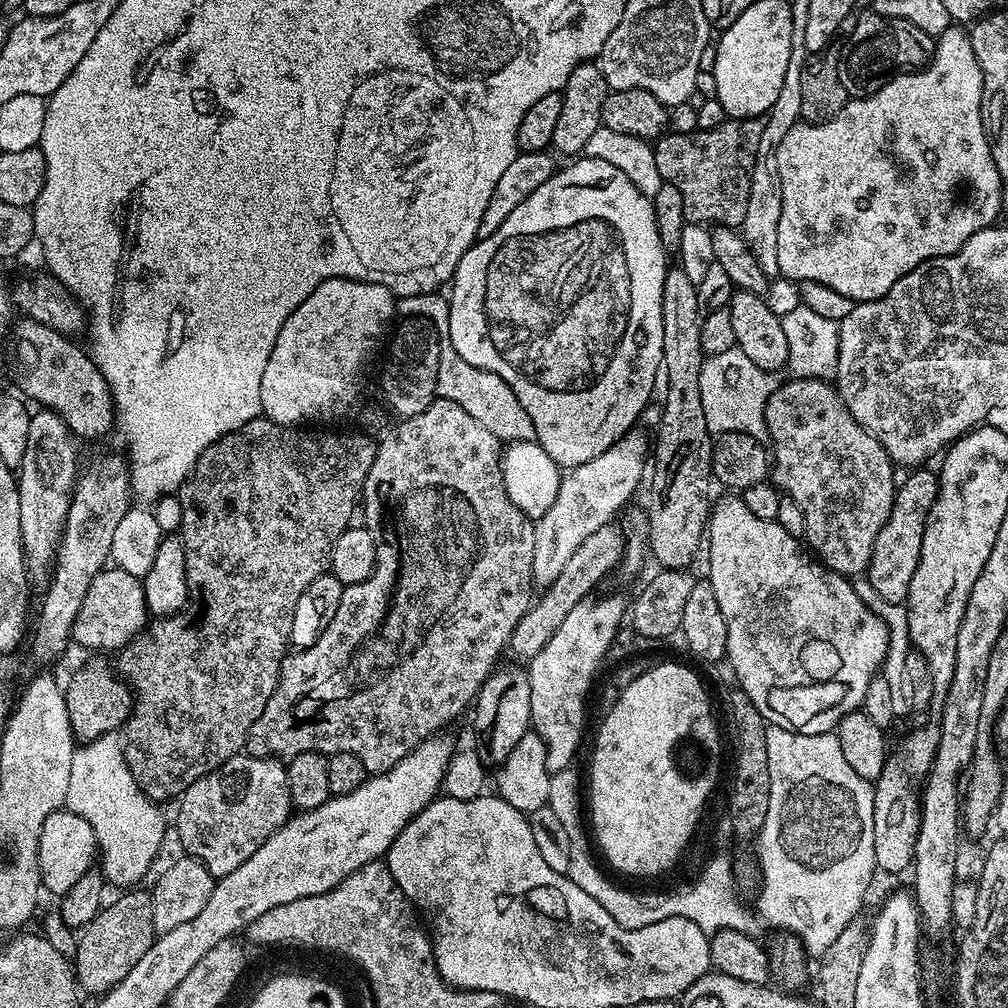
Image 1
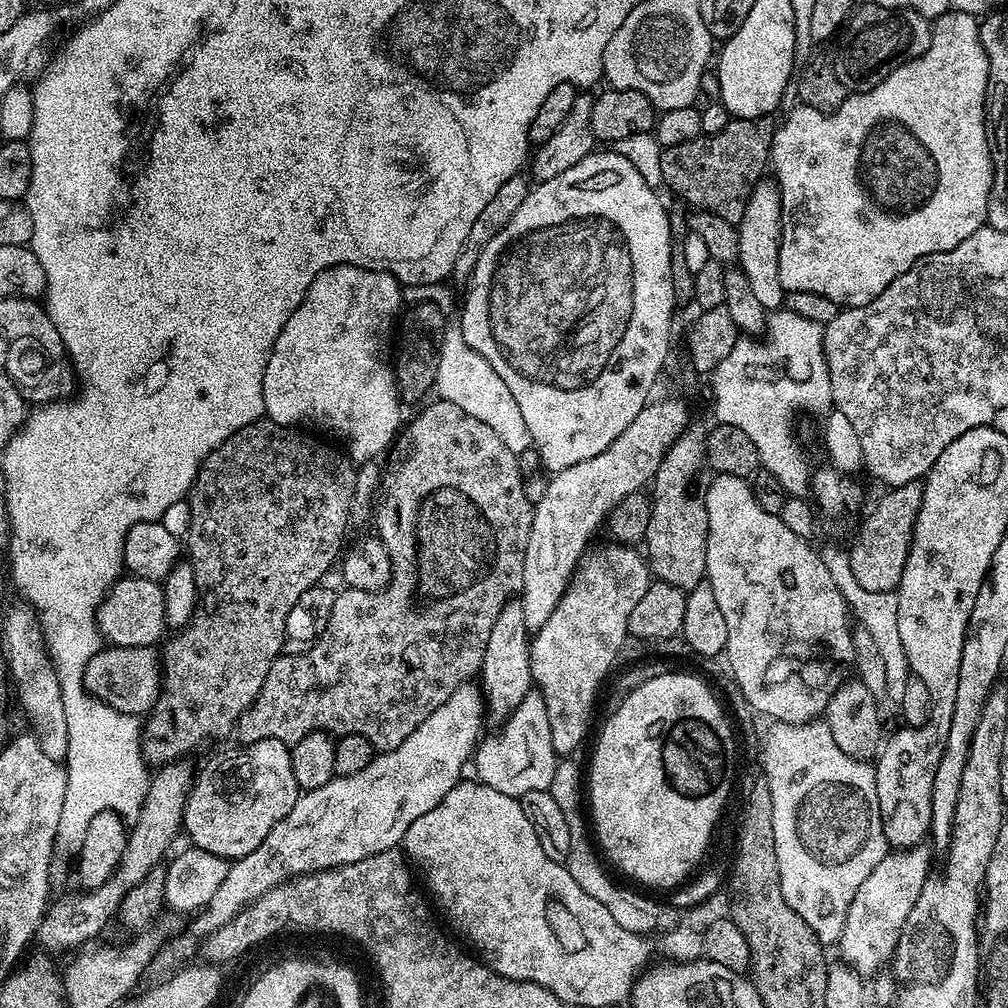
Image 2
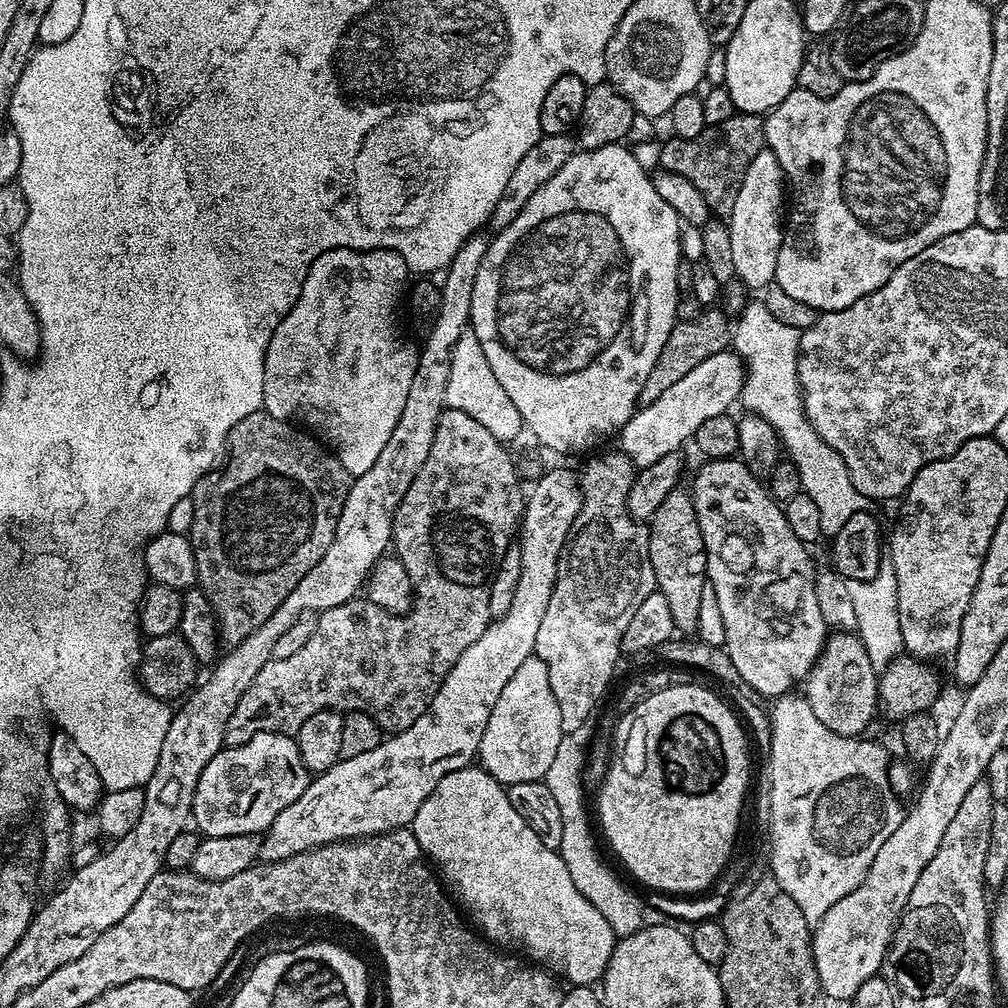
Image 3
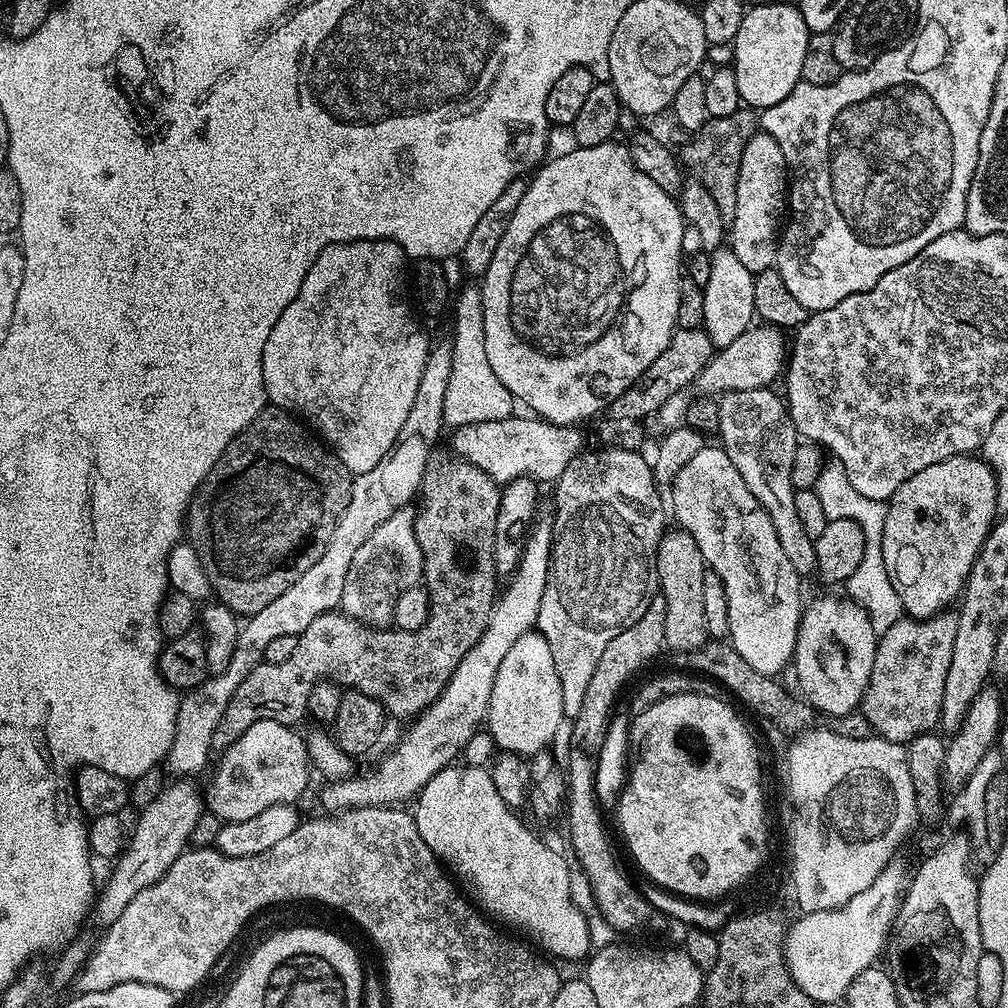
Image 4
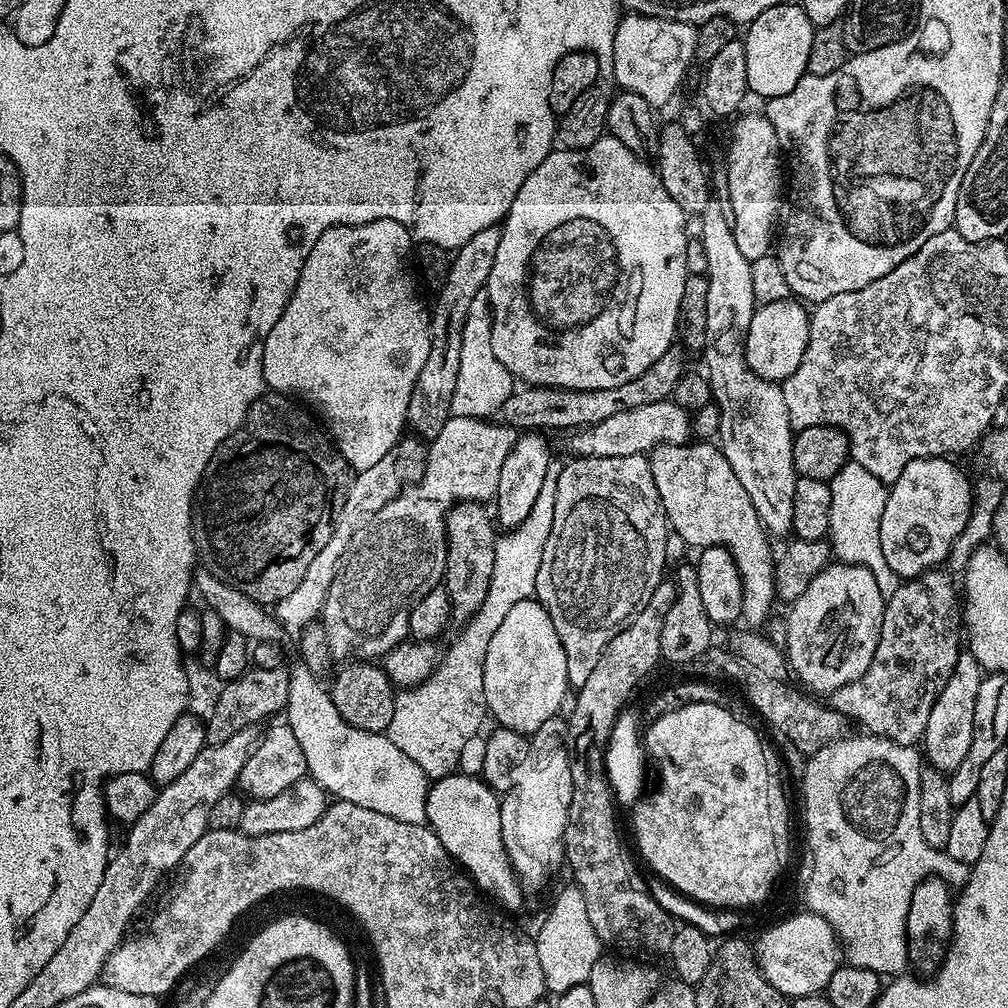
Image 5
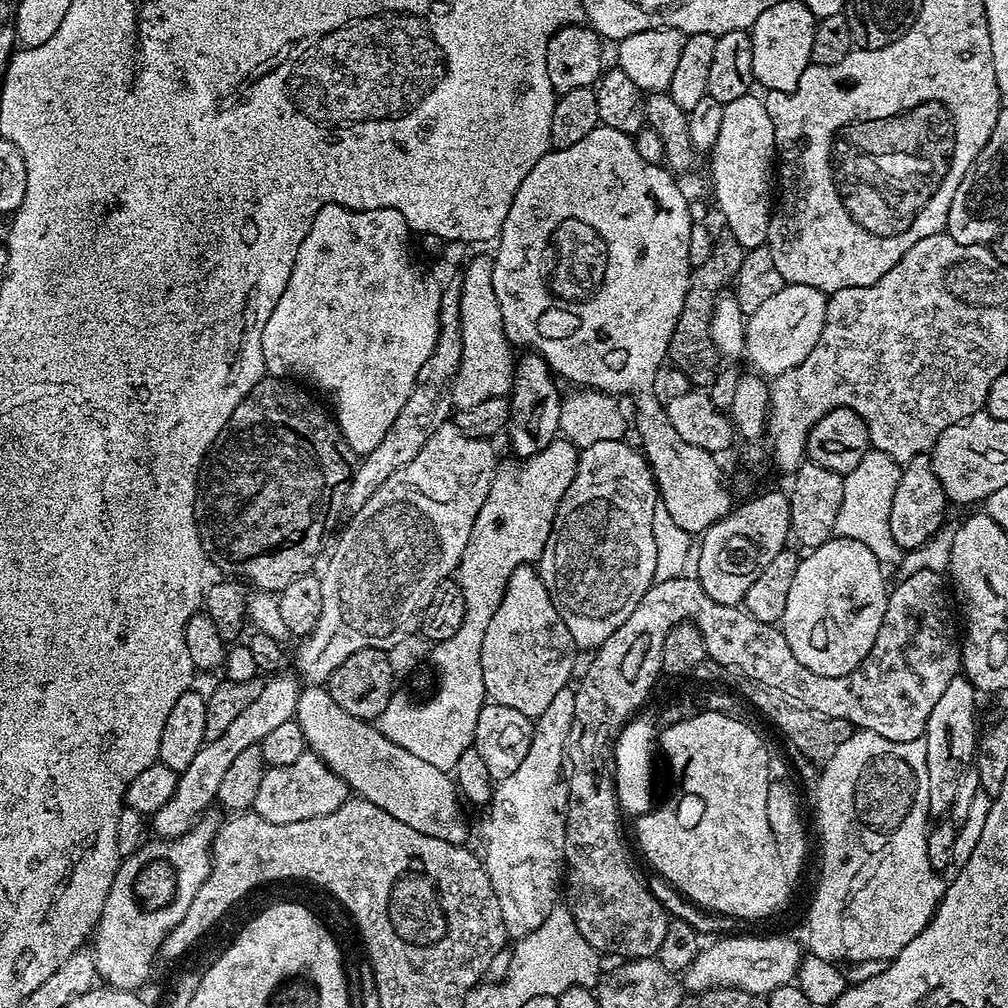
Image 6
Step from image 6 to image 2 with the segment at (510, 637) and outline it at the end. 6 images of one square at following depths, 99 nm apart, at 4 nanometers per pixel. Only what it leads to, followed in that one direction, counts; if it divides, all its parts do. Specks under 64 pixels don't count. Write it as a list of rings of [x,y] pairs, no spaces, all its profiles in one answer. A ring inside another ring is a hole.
[[[539,691],[528,692],[496,729],[493,736],[485,735],[479,741],[474,753],[479,783],[517,798],[530,794],[530,790],[549,791],[558,757],[554,742],[550,742],[550,718],[546,718],[546,702]]]

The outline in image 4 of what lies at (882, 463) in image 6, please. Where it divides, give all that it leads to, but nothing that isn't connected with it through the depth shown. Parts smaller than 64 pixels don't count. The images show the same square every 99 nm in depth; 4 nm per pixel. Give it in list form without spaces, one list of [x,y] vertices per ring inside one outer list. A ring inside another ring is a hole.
[[[835,459],[827,465],[826,471],[818,474],[818,482],[814,491],[818,498],[822,498],[822,510],[826,510],[829,520],[838,518],[850,518],[856,520],[858,526],[862,526],[862,534],[866,538],[866,550],[858,570],[850,574],[846,582],[847,595],[850,599],[862,606],[870,618],[870,626],[877,634],[890,630],[894,622],[900,620],[905,615],[904,603],[898,598],[898,590],[890,586],[890,574],[886,574],[886,562],[882,558],[882,538],[886,530],[886,514],[888,504],[882,500],[874,498],[862,498],[854,486],[850,486],[850,478],[844,469],[844,463]]]

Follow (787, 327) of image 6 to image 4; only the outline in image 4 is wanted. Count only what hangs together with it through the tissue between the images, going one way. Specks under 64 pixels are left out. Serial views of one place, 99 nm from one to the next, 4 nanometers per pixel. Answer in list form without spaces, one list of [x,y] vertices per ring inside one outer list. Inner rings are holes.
[[[751,326],[725,348],[713,355],[712,361],[699,372],[694,381],[697,393],[719,398],[723,394],[740,390],[758,390],[773,387],[776,378],[786,368],[786,340],[781,329],[771,326]]]

